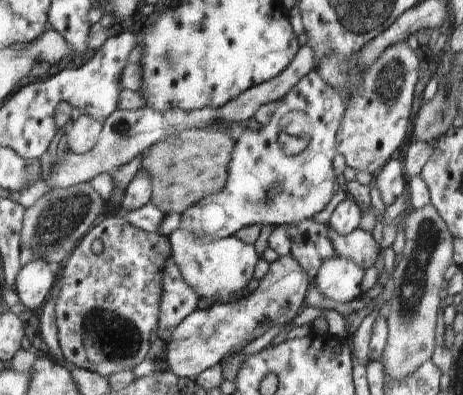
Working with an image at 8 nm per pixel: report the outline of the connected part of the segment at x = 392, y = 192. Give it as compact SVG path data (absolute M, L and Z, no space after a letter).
M390 158L375 176L376 186L386 207L408 188L403 165L398 159Z

